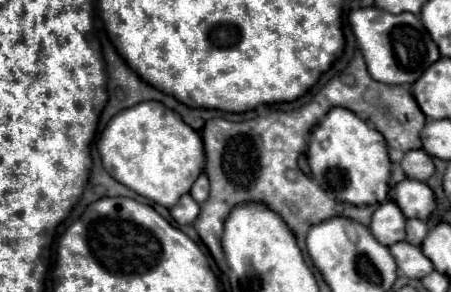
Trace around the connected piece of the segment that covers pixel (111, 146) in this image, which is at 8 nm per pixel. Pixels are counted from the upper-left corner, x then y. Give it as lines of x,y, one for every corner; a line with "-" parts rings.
143,101
143,103
137,103
129,109
123,109
121,113
117,113
109,121
105,131
101,133
97,149
101,153
103,167
111,177
115,177
125,187
133,189
135,193
139,193
163,207
173,207
181,195
189,193
191,185
203,171
203,163
205,163
201,134
193,131
173,109
165,107
159,101

